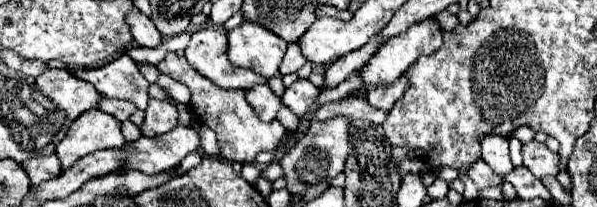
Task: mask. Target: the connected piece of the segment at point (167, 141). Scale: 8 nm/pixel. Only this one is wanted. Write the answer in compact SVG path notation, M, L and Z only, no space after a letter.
M175 126L171 132L157 138L139 138L133 142L137 150L125 164L127 168L141 170L145 174L157 174L161 170L177 166L189 152L201 148L199 134L189 126Z

